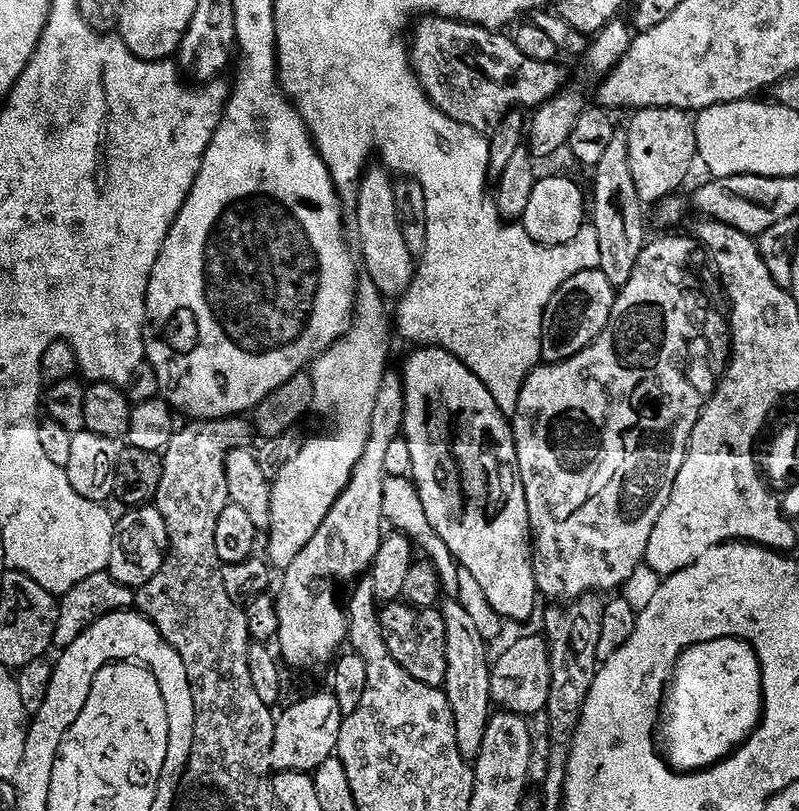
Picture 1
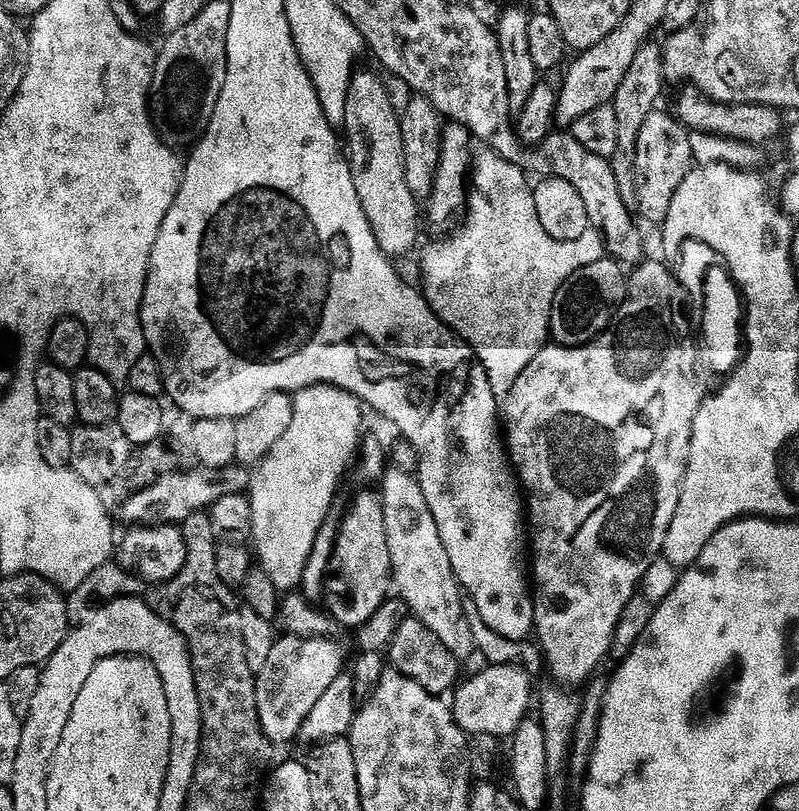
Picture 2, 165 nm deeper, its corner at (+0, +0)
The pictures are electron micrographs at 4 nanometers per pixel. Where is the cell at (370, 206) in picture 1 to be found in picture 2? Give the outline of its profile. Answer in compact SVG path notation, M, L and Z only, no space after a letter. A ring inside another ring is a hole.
M357 71L353 75L346 94L344 123L342 125L342 151L348 161L348 169L354 182L354 194L360 199L360 206L370 224L370 230L381 251L388 258L404 256L416 244L420 228L416 225L416 201L409 194L402 170L402 130L398 108L392 105L392 96L379 78L372 72Z

